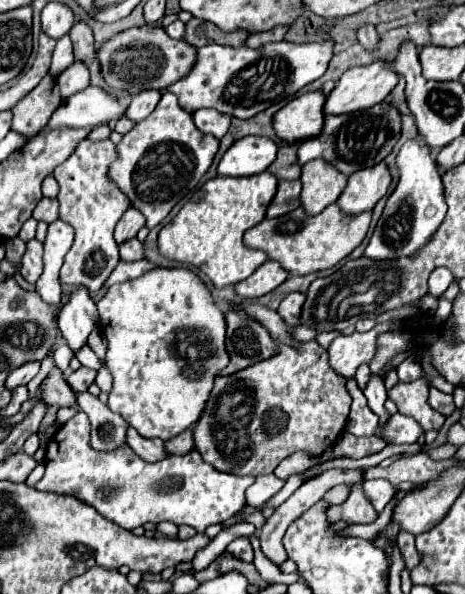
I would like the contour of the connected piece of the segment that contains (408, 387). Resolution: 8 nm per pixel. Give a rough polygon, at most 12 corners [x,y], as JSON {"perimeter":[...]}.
{"perimeter":[[424,381],[398,383],[388,397],[424,431],[446,419],[428,405]]}

